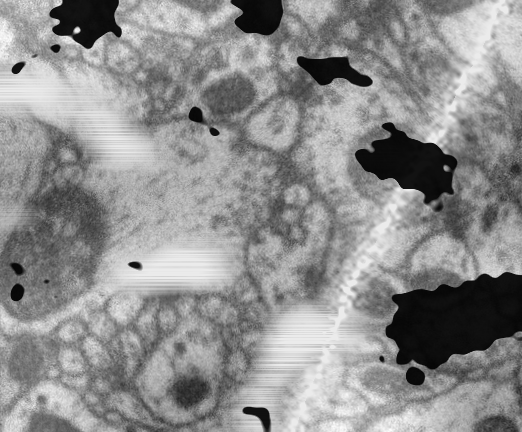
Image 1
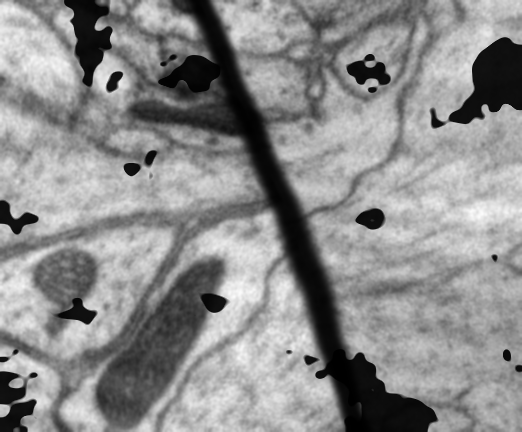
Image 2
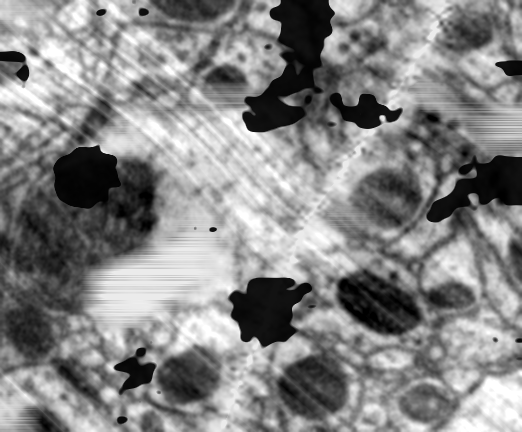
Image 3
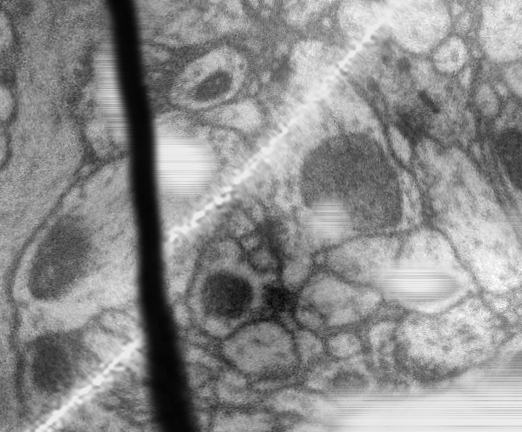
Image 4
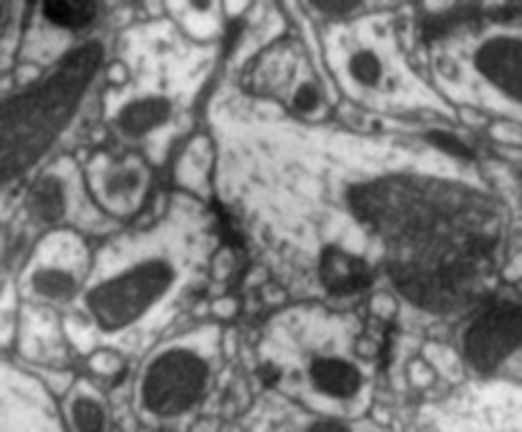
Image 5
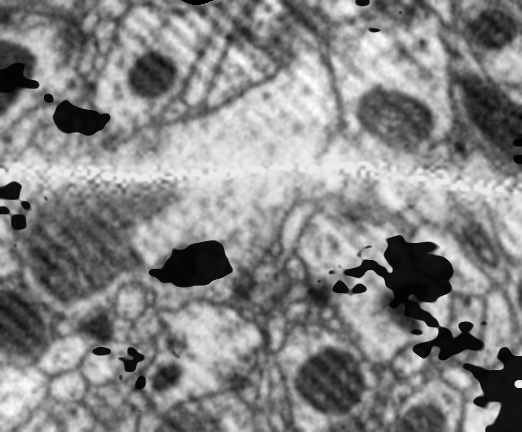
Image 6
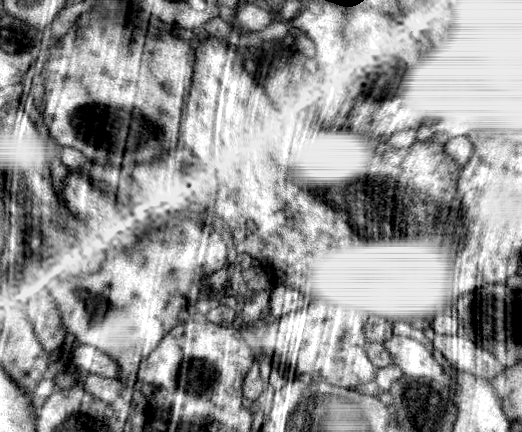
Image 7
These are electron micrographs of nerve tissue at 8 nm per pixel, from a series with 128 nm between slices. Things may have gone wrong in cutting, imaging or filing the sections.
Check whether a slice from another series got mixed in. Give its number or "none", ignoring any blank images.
2

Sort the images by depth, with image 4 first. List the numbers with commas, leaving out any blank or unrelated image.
4, 1, 3, 5, 6, 7

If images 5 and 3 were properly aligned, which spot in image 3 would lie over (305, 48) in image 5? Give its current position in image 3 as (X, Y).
(225, 42)

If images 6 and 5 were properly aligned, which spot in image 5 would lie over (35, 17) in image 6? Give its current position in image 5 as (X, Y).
(467, 14)

